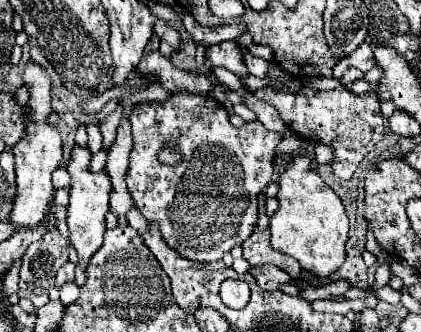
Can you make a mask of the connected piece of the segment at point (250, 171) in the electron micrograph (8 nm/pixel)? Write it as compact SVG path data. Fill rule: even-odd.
M174 94L166 102L136 106L130 116L130 126L134 150L130 152L126 184L142 216L148 222L158 222L166 244L194 262L216 262L222 260L222 256L234 246L242 246L256 226L256 198L270 184L272 160L282 134L266 130L258 120L248 122L242 128L234 128L228 120L228 112L218 100L192 94ZM166 146L178 150L182 156L178 164L162 164L158 160L158 152Z

